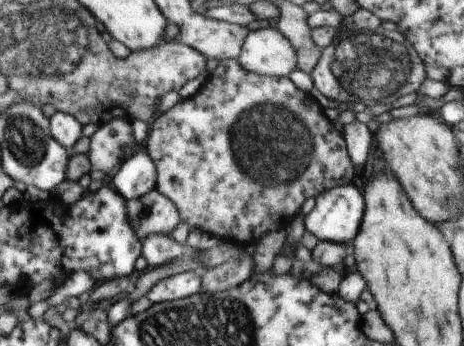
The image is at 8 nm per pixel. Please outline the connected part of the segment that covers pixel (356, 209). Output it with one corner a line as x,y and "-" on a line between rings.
354,185
335,186
315,198
314,207
301,217
301,223
304,230
312,233
318,242
350,245
359,231
362,209
365,209
365,203
362,203
362,195

